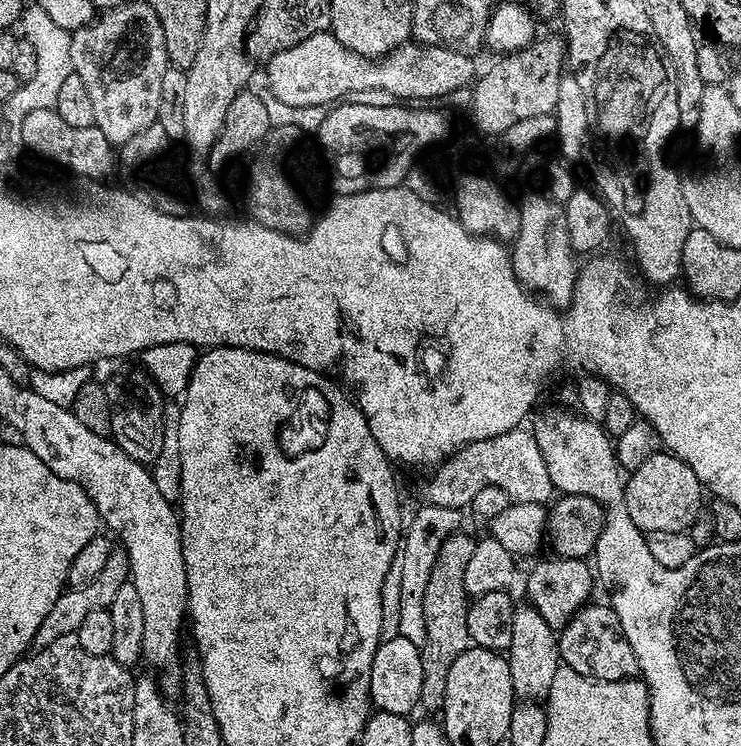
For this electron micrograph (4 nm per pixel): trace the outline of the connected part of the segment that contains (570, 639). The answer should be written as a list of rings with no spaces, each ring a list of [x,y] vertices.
[[[589,602],[579,608],[566,627],[559,629],[558,639],[563,667],[582,674],[587,680],[618,682],[637,675],[634,650],[624,637],[618,614],[607,603]]]

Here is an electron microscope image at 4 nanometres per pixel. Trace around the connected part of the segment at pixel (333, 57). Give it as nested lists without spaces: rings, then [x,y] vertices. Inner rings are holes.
[[[331,31],[319,32],[281,52],[275,52],[267,61],[267,87],[290,108],[329,106],[343,101],[350,90],[360,90],[364,84],[364,62],[368,57],[352,52]]]

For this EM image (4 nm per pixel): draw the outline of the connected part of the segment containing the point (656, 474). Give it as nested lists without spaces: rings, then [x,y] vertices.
[[[667,450],[656,452],[642,466],[631,469],[625,486],[626,508],[641,532],[688,532],[700,516],[700,480],[686,462]]]

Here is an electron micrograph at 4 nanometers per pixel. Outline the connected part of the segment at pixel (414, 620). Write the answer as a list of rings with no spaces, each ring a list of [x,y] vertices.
[[[425,503],[412,516],[412,521],[407,521],[406,531],[402,536],[402,618],[400,619],[400,635],[410,638],[414,646],[421,648],[426,642],[426,614],[422,614],[422,597],[426,595],[426,582],[430,582],[430,570],[434,570],[434,562],[438,558],[438,552],[442,550],[442,544],[446,538],[450,538],[455,532],[461,531],[461,509],[446,509],[445,506]]]

